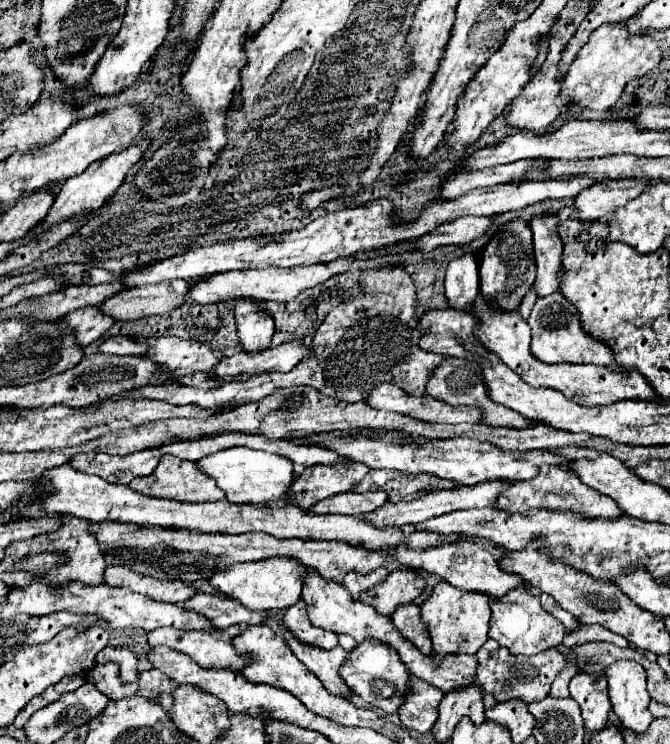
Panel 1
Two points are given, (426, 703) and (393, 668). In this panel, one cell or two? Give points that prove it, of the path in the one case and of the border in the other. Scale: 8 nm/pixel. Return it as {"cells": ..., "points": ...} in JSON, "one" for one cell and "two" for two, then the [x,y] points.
{"cells":"two","points":[[398,713],[398,710],[400,709],[400,706],[403,706],[404,698],[407,695],[407,683],[409,680],[409,675]]}

